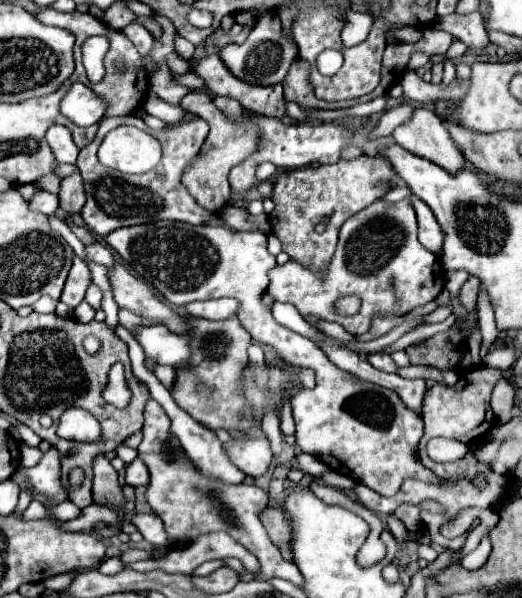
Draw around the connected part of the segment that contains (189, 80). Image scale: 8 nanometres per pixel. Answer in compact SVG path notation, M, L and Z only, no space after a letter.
M186 73L186 75L174 75L174 81L178 85L184 85L188 89L202 89L204 83L194 75L194 73Z

